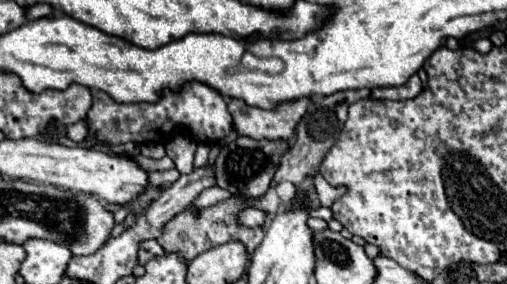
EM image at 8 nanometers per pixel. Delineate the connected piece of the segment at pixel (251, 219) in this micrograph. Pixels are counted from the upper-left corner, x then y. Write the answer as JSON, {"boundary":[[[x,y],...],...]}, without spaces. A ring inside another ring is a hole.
{"boundary":[[[246,208],[242,214],[240,214],[240,222],[248,228],[256,228],[256,226],[264,226],[266,222],[266,214],[256,210],[256,208]]]}

